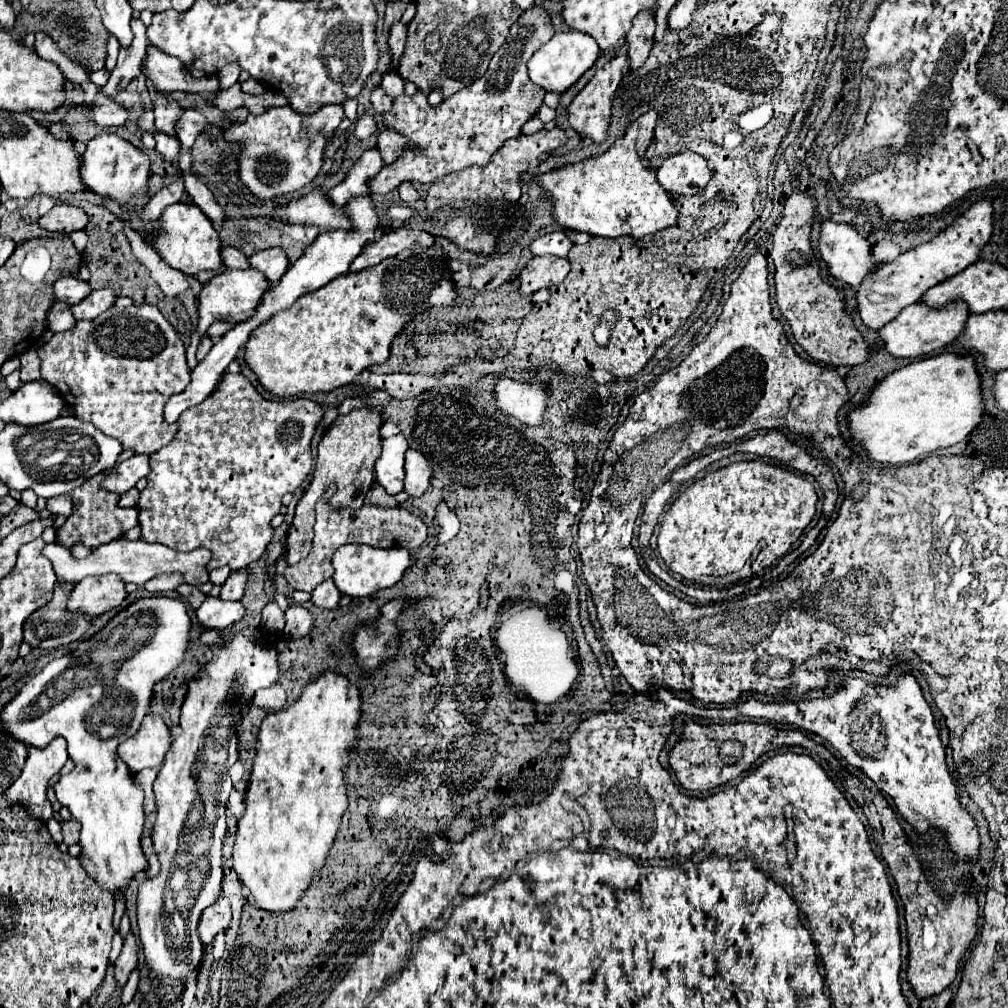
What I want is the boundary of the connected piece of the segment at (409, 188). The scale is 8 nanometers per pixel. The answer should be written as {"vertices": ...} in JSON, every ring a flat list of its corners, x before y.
{"vertices":[[403,181,397,189,399,189,399,195,401,195,401,201,405,201,405,203,419,199,417,189,415,189,415,187,413,187,413,183,409,183,409,181]]}

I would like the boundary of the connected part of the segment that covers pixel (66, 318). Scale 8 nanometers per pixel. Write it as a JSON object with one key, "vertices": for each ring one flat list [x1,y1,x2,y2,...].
{"vertices":[[53,303,53,309,49,309,49,329,51,331,65,331,65,329,71,329,75,325,75,319,69,315,69,307,67,305,61,305,61,303]]}

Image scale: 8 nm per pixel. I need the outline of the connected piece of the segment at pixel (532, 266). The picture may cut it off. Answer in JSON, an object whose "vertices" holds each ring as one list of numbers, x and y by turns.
{"vertices":[[533,257,527,267,519,273,519,293,531,295,539,289,557,285,565,279,571,265,567,259,561,257]]}

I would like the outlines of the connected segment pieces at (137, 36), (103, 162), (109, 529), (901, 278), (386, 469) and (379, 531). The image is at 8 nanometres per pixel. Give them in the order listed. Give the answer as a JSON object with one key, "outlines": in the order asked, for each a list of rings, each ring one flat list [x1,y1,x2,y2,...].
{"outlines":[[[131,19,131,29,133,29,133,41,129,49,119,49,117,65,111,71,111,77,105,87,101,87,103,95,115,95,117,91,125,89,127,83,135,77,141,75,141,61,145,57,145,47,147,47,147,35,145,35,145,25,141,19]],[[115,133,97,135,87,143,87,149,81,159,81,179,97,195,111,197,111,201,127,207,129,213,137,207,143,209,147,203,147,177,149,177,149,157,141,149,133,147,129,141]],[[105,469,105,473,97,473,97,477,91,477,89,481,85,481,85,485,73,489,69,493,71,501,73,501,73,511,67,517,67,521,57,527,57,543,63,545,65,549,75,547,77,543,85,545,85,547,99,547,111,539,121,537,127,529,137,525,137,509,123,509,119,507,119,495,117,493,109,493,107,489,101,489,101,481,111,473,113,469]],[[989,199,973,203,971,209,965,211,965,215,961,215,953,225,941,231,935,239,919,245,917,249,901,253,895,261,881,265,875,273,865,277,865,281,859,285,857,295,855,295,857,311,863,325,875,331,881,329,885,323,895,319,901,313,901,309,917,303,929,287,961,273,967,265,975,263,979,259,981,247,989,241,991,231,993,231,991,213,993,209,991,209]],[[401,433,383,439,383,451,375,461,375,479,381,487,387,489,389,495,397,495,399,491,403,491,403,463,407,449,409,445]],[[323,499,317,505,317,523,315,523,315,539,313,539,313,549,311,553,301,559,295,565,289,565,285,569,285,579,293,589,299,591,313,591,319,583,329,579,333,575,331,567,331,555,345,543,367,543,373,547,381,549,391,549,391,547,403,547,409,551,417,551,425,541,427,541,429,529,423,523,421,517,413,515,407,509,395,507,395,509,381,509,373,505,363,505,361,509,323,509]]]}

